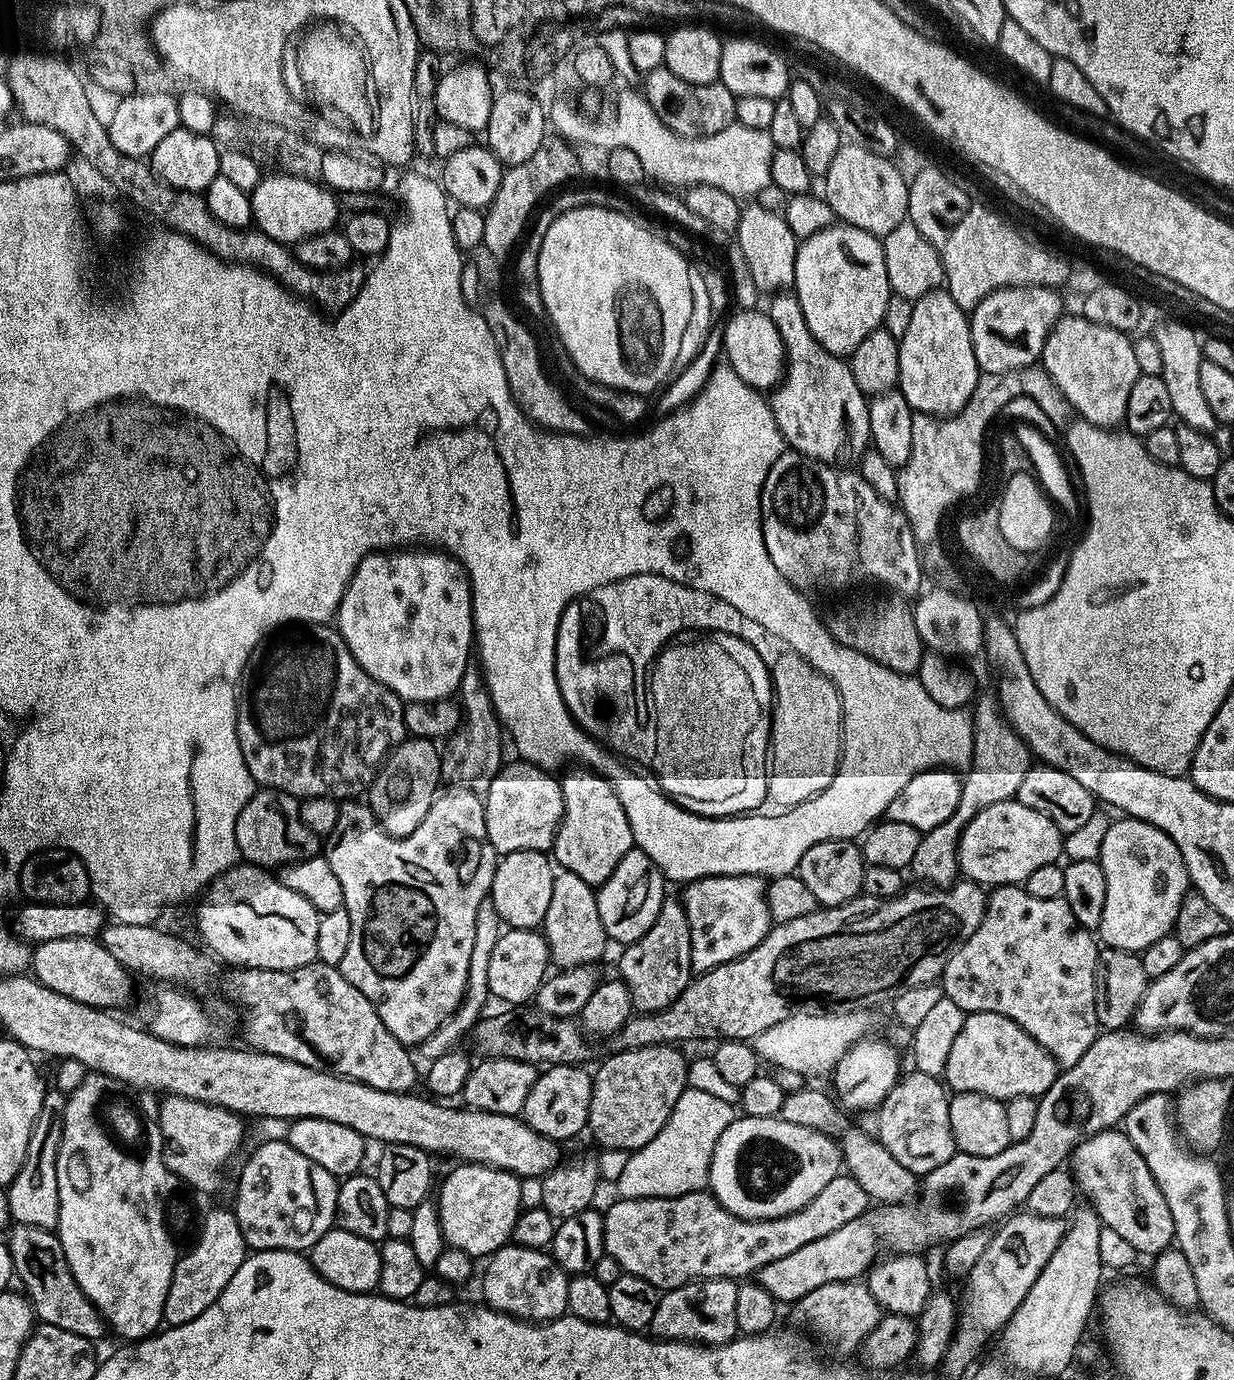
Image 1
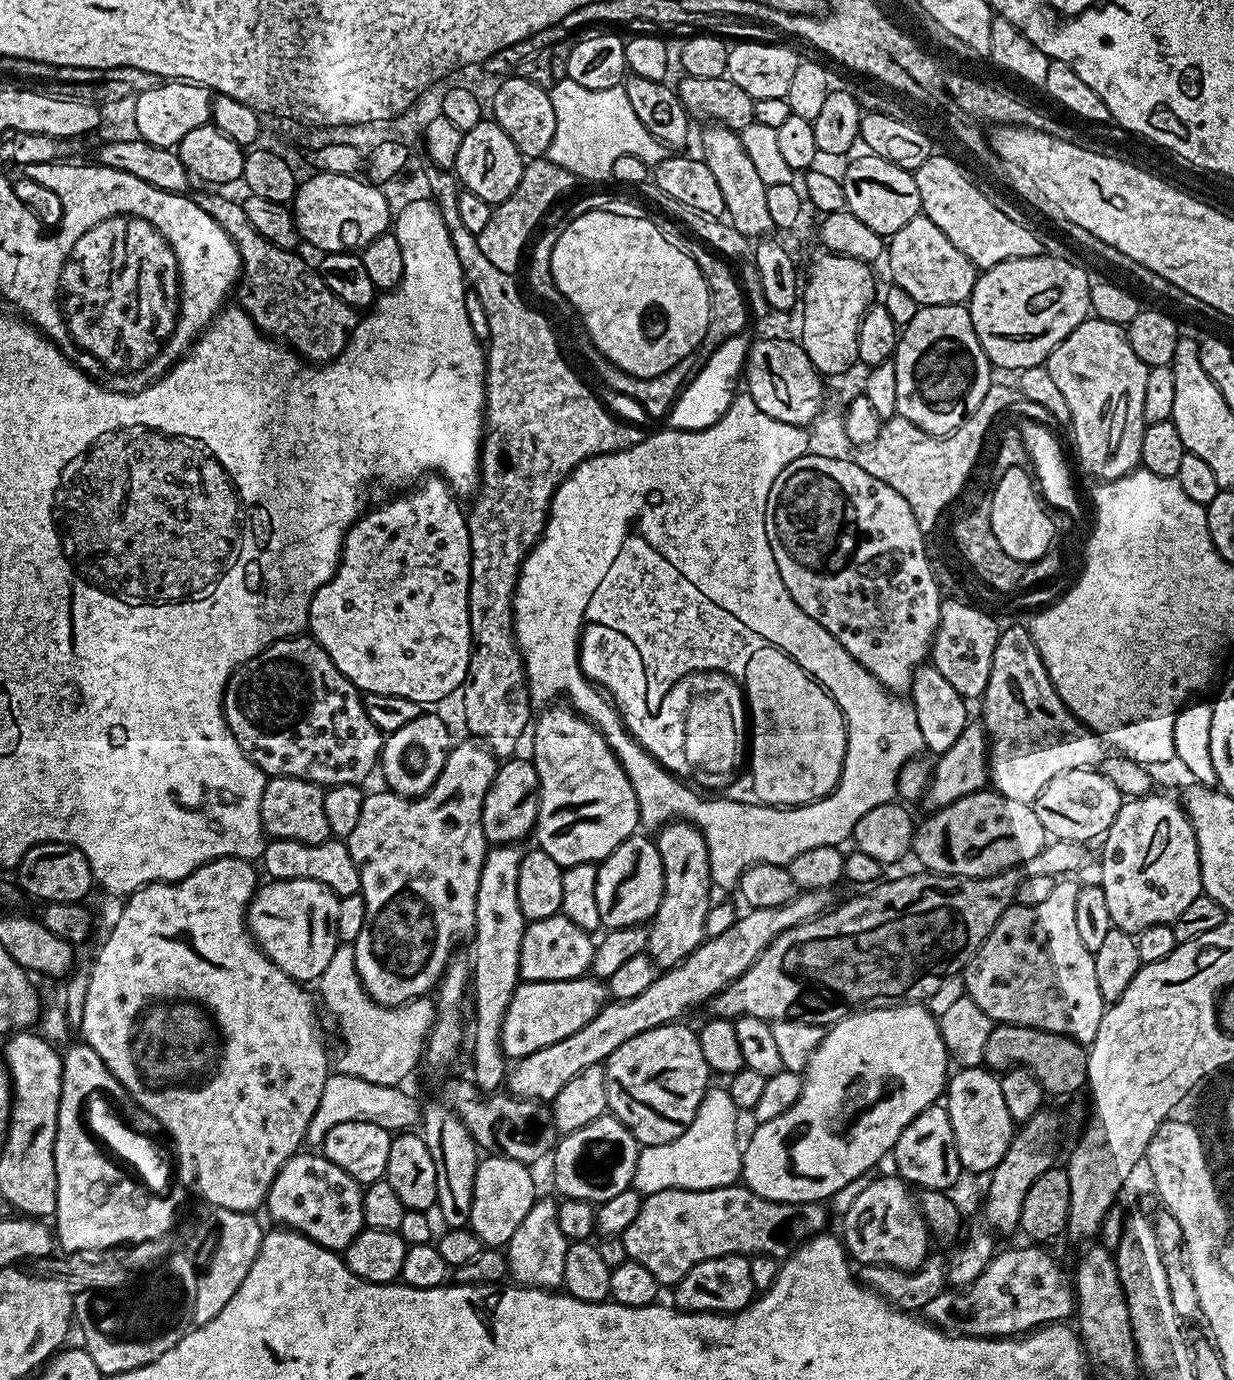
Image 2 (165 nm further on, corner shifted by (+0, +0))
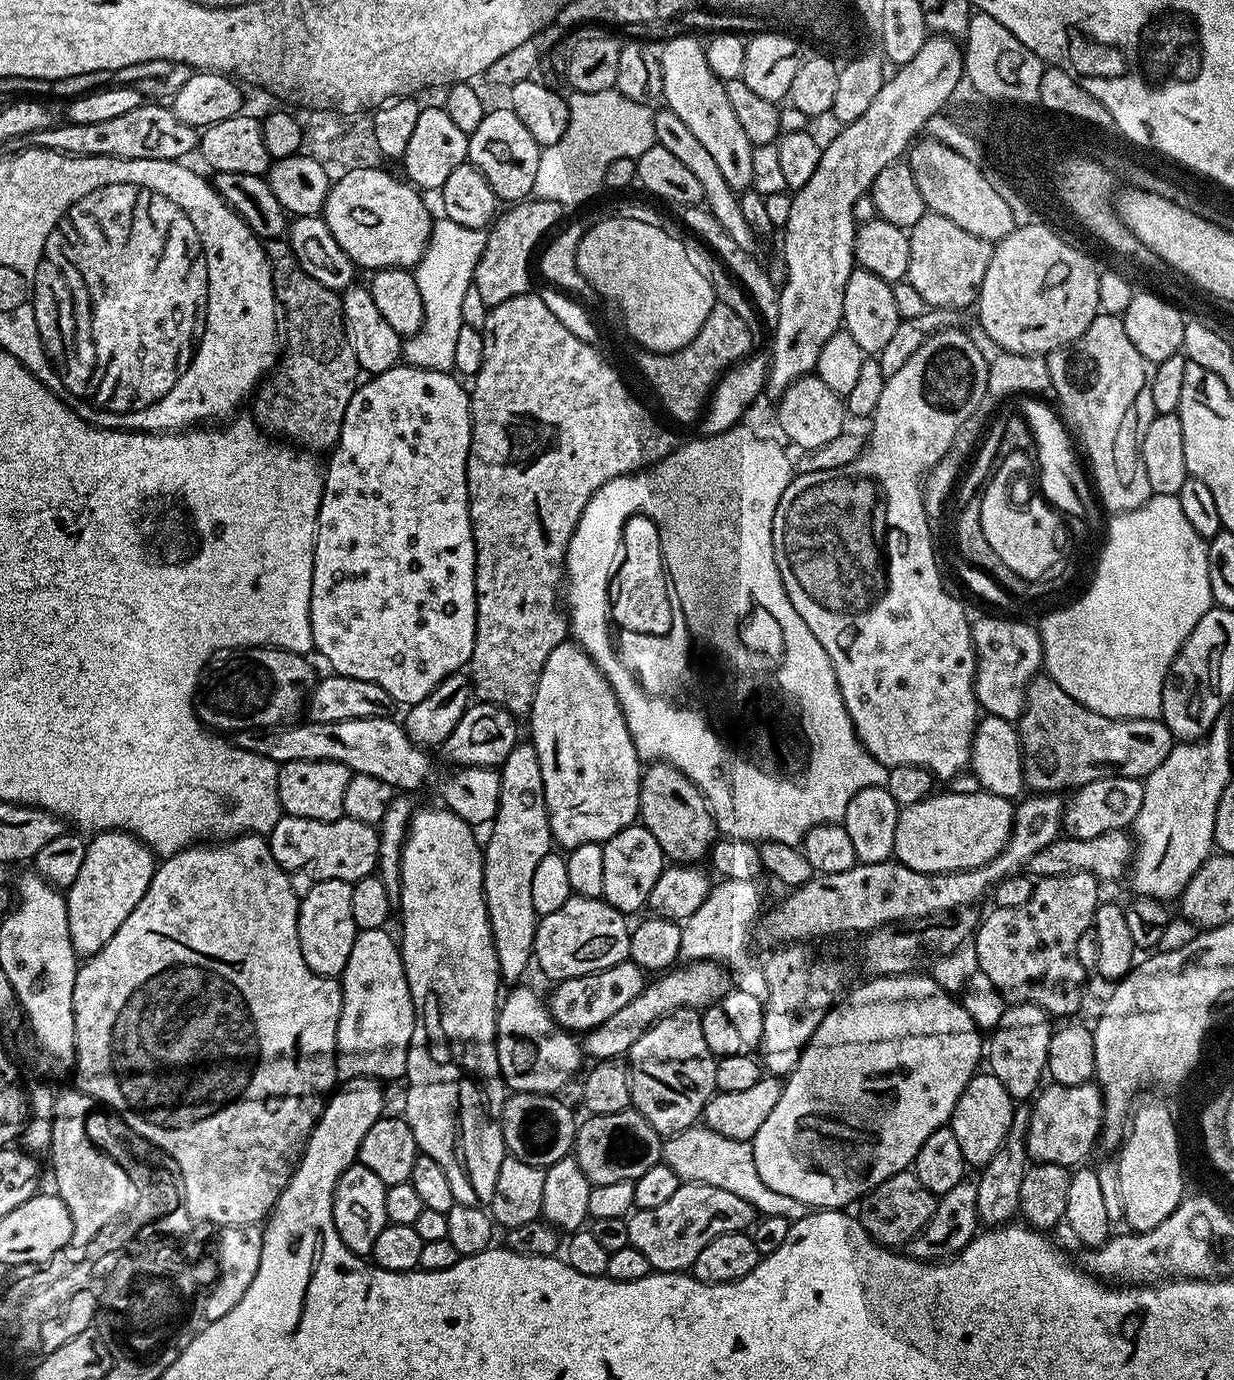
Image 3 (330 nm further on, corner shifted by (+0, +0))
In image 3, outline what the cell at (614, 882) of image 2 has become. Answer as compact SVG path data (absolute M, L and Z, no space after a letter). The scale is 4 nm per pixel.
M637 822L606 841L602 862L606 873L603 899L619 912L631 914L647 905L650 890L654 890L654 882L658 882L666 866L666 857L654 834Z

